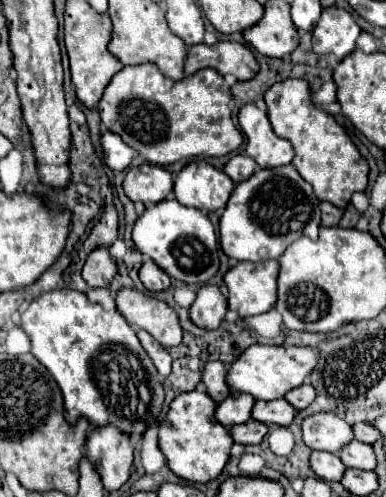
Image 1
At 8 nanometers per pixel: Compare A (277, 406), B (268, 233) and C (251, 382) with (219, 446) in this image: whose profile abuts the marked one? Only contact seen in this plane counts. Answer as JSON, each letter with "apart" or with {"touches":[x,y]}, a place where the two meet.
{"A":"apart","B":"apart","C":"apart"}

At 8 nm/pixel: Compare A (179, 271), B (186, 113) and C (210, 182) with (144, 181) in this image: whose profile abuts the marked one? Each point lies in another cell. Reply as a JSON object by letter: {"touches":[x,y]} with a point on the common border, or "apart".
{"A":{"touches":[158,202]},"B":{"touches":[154,163]},"C":{"touches":[173,184]}}

